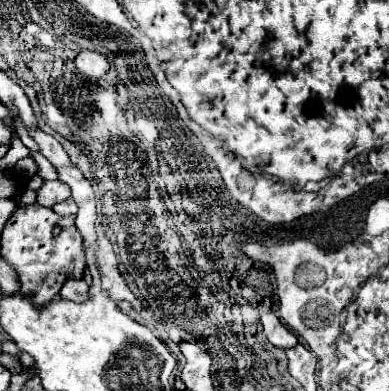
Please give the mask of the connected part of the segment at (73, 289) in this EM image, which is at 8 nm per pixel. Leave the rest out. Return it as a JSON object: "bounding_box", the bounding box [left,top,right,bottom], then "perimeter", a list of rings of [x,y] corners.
{"bounding_box":[60,279,88,303],"perimeter":[[[68,279],[60,289],[60,297],[76,303],[84,303],[88,299],[88,283],[84,279]]]}

